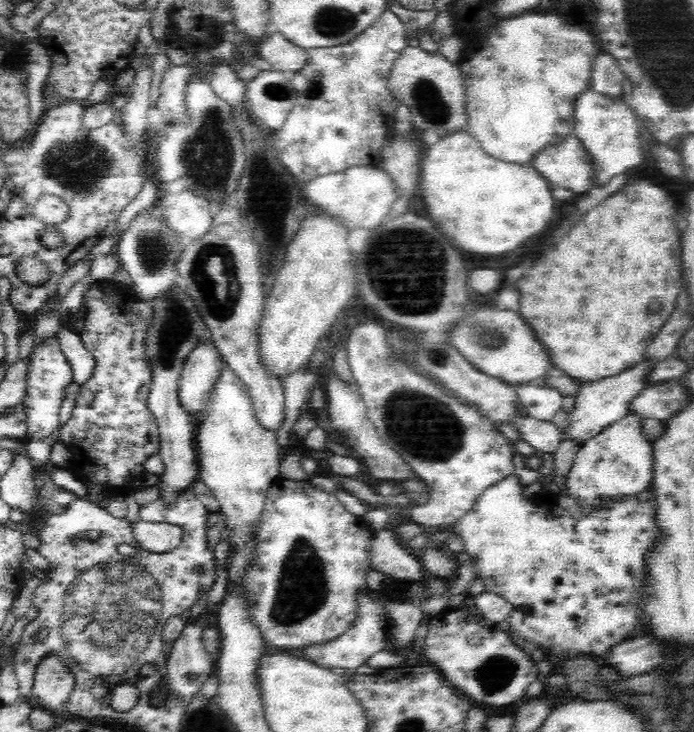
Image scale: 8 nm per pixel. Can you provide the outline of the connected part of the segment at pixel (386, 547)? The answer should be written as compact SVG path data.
M392 528L374 530L370 536L370 562L372 568L384 574L390 574L394 582L420 582L424 580L426 570L422 562L400 548L400 538Z

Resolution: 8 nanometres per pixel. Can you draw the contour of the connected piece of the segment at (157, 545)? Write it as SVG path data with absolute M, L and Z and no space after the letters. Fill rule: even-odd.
M144 518L132 524L132 532L140 548L158 554L168 554L184 540L184 530L180 526L168 522L146 522Z

